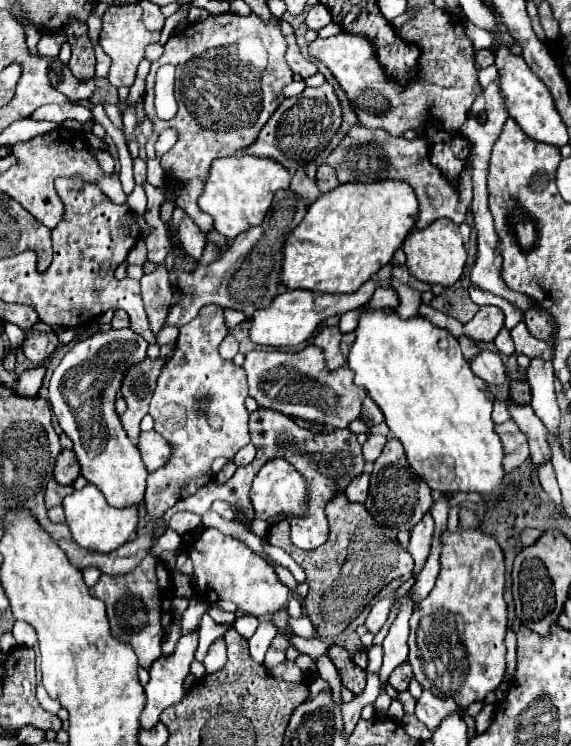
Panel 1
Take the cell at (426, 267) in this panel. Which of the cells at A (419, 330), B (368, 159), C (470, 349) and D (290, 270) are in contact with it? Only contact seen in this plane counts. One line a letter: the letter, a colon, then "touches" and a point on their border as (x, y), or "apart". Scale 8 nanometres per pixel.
A: apart
B: touches (437, 219)
C: apart
D: touches (407, 237)

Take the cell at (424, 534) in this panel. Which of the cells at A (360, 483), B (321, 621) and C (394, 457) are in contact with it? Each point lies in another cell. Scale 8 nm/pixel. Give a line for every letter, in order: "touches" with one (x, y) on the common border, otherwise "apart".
A: apart
B: touches (413, 559)
C: touches (420, 520)

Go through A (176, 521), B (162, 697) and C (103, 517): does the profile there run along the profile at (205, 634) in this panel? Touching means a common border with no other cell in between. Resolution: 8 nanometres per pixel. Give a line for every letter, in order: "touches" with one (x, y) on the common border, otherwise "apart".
A: apart
B: touches (196, 646)
C: apart

